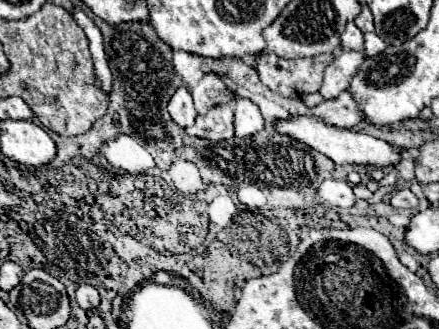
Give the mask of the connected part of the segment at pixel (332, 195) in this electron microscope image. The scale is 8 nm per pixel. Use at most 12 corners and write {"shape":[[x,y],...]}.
{"shape":[[325,180],[319,196],[331,206],[351,208],[357,202],[353,184]]}

